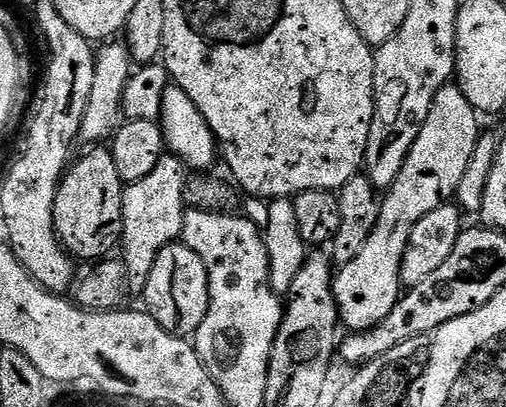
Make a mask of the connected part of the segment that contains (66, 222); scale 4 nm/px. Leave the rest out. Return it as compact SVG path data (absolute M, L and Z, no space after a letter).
M91 147L88 153L83 153L79 158L74 158L73 164L63 174L59 183L59 190L55 196L55 234L64 249L72 258L83 263L95 263L106 258L111 248L120 244L123 236L123 190L125 188L121 175L117 175L117 166L113 164L113 155L110 148Z

